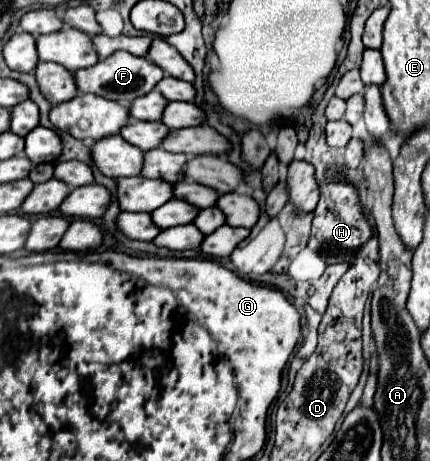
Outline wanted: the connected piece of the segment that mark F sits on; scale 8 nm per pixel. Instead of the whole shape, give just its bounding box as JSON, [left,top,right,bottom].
[75,51,163,103]

